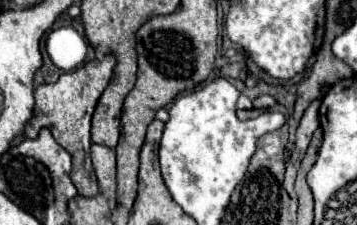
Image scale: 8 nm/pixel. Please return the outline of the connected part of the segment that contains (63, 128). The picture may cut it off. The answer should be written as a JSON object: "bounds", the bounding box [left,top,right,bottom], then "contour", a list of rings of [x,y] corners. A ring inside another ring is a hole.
{"bounds":[25,55,115,197],"contour":[[[105,55],[101,61],[87,61],[83,67],[71,71],[71,73],[63,73],[57,83],[45,83],[41,87],[35,89],[35,111],[31,121],[27,121],[25,125],[25,135],[29,139],[35,139],[39,135],[39,131],[43,127],[51,129],[55,141],[71,153],[73,157],[73,171],[71,171],[71,181],[77,187],[79,195],[83,197],[95,197],[99,193],[97,187],[97,177],[93,173],[91,167],[91,117],[95,111],[95,105],[101,97],[101,93],[105,91],[111,75],[113,75],[113,67],[115,67],[115,57],[113,55]]]}

